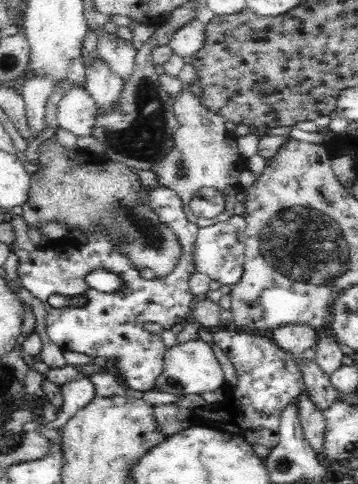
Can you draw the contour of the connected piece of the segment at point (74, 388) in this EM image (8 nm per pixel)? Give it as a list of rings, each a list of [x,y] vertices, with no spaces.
[[[86,376],[66,381],[61,385],[61,388],[63,406],[52,421],[45,423],[46,427],[52,427],[52,429],[62,429],[68,419],[74,417],[74,413],[78,413],[80,409],[84,409],[96,395],[94,384]]]

